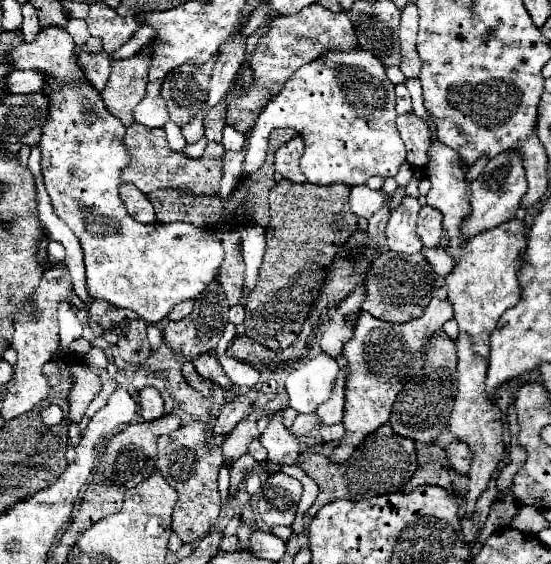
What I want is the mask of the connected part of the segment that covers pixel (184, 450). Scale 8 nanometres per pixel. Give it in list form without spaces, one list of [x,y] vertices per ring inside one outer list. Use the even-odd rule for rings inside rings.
[[[194,420],[172,434],[158,438],[158,460],[156,468],[166,476],[168,484],[176,488],[178,502],[172,512],[172,530],[176,530],[184,544],[198,540],[208,534],[220,514],[220,494],[218,494],[218,472],[224,466],[224,456],[220,446],[208,446],[208,422]]]

